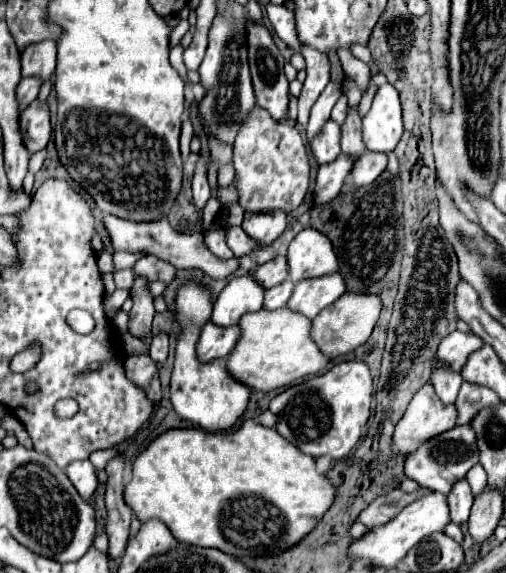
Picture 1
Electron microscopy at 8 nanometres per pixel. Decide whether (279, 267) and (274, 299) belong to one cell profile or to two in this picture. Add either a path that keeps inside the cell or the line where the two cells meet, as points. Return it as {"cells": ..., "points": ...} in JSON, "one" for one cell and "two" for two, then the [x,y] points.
{"cells":"two","points":[[266,289],[272,288],[273,286],[277,286],[277,284],[281,284],[281,282],[284,282],[285,280],[289,279]]}

